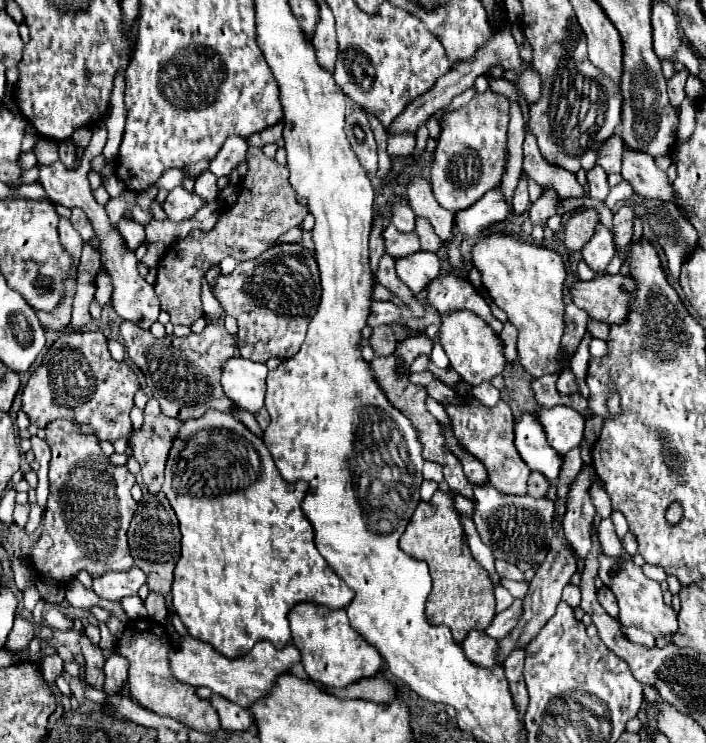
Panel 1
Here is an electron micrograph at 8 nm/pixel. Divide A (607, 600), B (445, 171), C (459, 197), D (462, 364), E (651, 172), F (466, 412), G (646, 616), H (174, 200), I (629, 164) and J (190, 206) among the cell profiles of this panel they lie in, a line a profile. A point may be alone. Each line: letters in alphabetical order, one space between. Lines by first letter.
A
B C
D
E I
F
G
H J

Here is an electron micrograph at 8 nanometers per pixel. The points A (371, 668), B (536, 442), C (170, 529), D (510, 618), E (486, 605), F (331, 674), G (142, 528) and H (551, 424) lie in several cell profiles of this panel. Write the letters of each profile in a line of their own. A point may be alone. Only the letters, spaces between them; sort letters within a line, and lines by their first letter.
A F
B
C G
D
E
H

